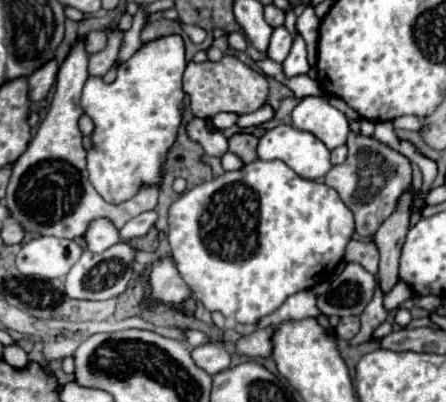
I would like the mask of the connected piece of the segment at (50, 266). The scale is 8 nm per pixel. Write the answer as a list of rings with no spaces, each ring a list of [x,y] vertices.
[[[41,236],[23,244],[17,254],[17,268],[27,276],[59,278],[71,270],[81,252],[81,246],[73,240]]]

